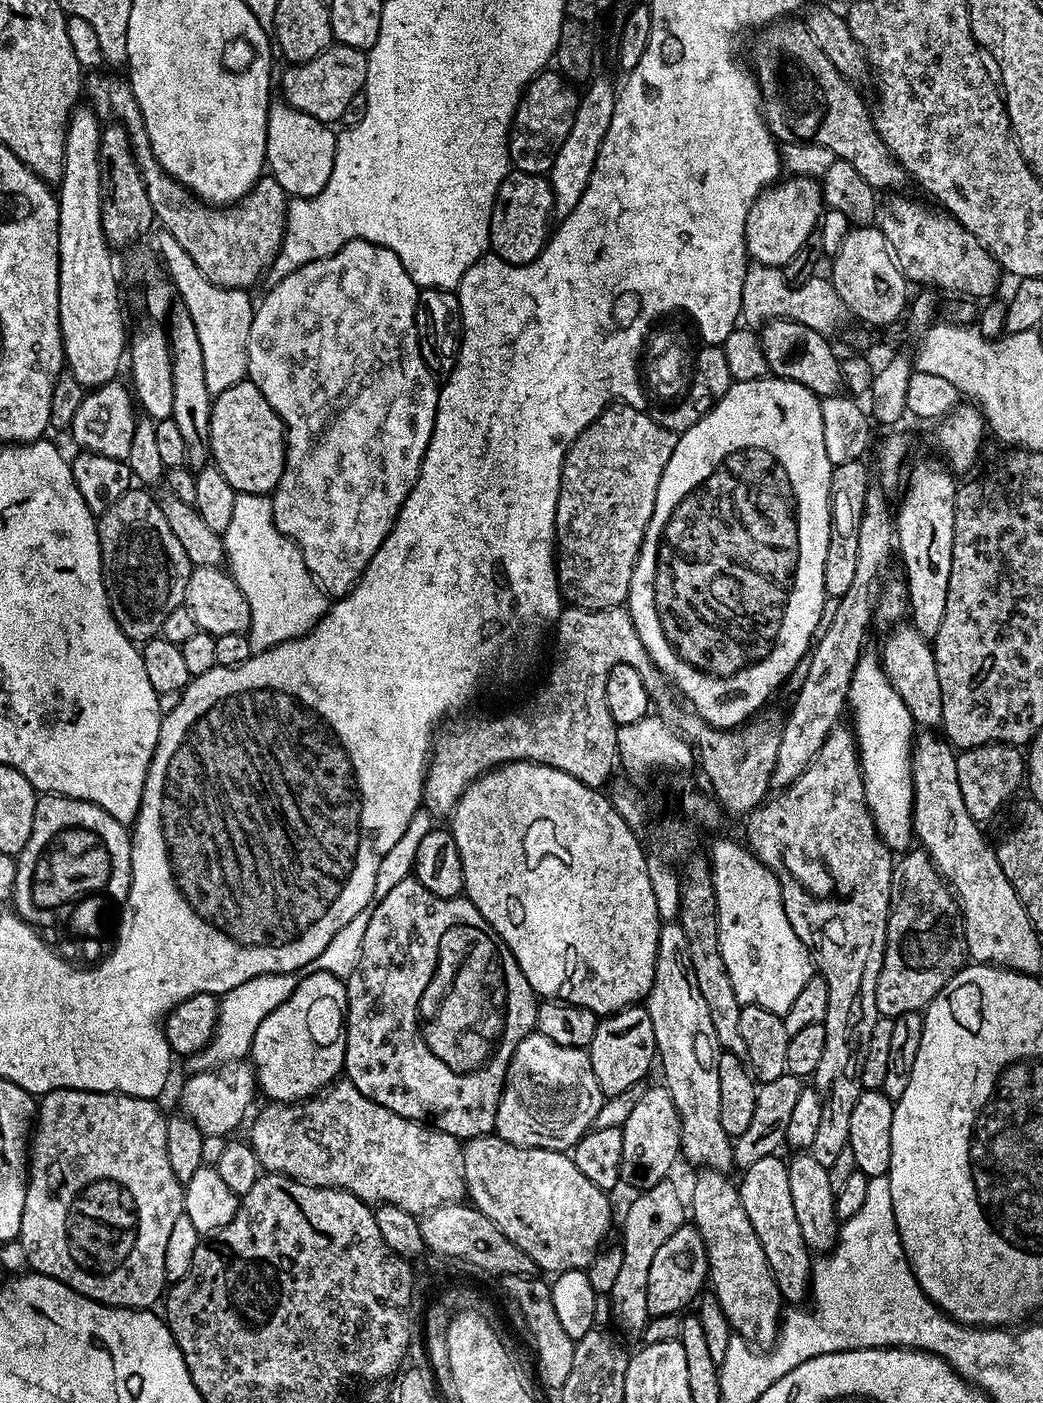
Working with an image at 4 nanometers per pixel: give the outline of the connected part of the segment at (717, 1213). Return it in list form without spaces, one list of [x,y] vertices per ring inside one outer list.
[[[709,1168],[697,1171],[696,1181],[692,1184],[692,1206],[690,1202],[690,1220],[702,1234],[702,1242],[708,1255],[708,1280],[711,1291],[720,1308],[726,1314],[728,1324],[735,1335],[747,1340],[752,1346],[771,1346],[776,1343],[782,1319],[782,1297],[772,1277],[770,1266],[766,1262],[766,1254],[762,1250],[762,1242],[758,1242],[758,1234],[754,1234],[754,1226],[750,1226],[750,1218],[742,1206],[739,1187],[728,1181],[729,1177],[722,1172]]]

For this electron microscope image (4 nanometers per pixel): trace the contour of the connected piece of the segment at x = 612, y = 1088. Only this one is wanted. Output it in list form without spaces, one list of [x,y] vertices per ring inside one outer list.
[[[647,1007],[623,1008],[621,1012],[603,1017],[594,1030],[594,1042],[586,1051],[594,1066],[594,1078],[598,1078],[598,1086],[605,1097],[621,1094],[635,1083],[643,1081],[648,1067],[651,1064],[653,1067],[657,1059],[654,1022],[650,1022]]]

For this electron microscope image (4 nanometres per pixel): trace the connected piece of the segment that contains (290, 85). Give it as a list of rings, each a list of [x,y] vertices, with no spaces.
[[[336,44],[315,56],[313,60],[287,69],[289,72],[284,76],[283,99],[302,114],[310,114],[310,118],[325,122],[343,121],[350,98],[364,90],[367,69],[368,57],[361,49]]]

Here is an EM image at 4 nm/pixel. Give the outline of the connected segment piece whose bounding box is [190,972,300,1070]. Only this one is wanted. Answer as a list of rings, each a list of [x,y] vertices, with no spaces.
[[[291,972],[266,974],[250,978],[248,982],[242,982],[242,986],[234,986],[234,990],[223,993],[218,1000],[220,1009],[212,1040],[203,1050],[191,1057],[191,1067],[196,1070],[215,1070],[232,1060],[243,1061],[251,1053],[254,1034],[258,1026],[262,1026],[262,1018],[282,1006],[282,1002],[290,998],[299,981],[300,976]]]

